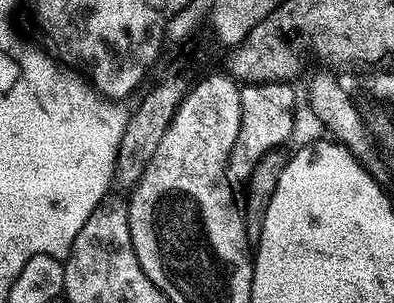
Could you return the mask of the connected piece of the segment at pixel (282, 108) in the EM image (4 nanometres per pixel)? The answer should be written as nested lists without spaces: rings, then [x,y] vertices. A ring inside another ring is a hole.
[[[289,82],[280,84],[246,84],[241,88],[241,121],[235,146],[229,155],[229,175],[234,181],[248,181],[249,175],[259,166],[264,156],[270,155],[273,147],[284,142],[293,132],[293,111],[297,108],[297,92]]]

